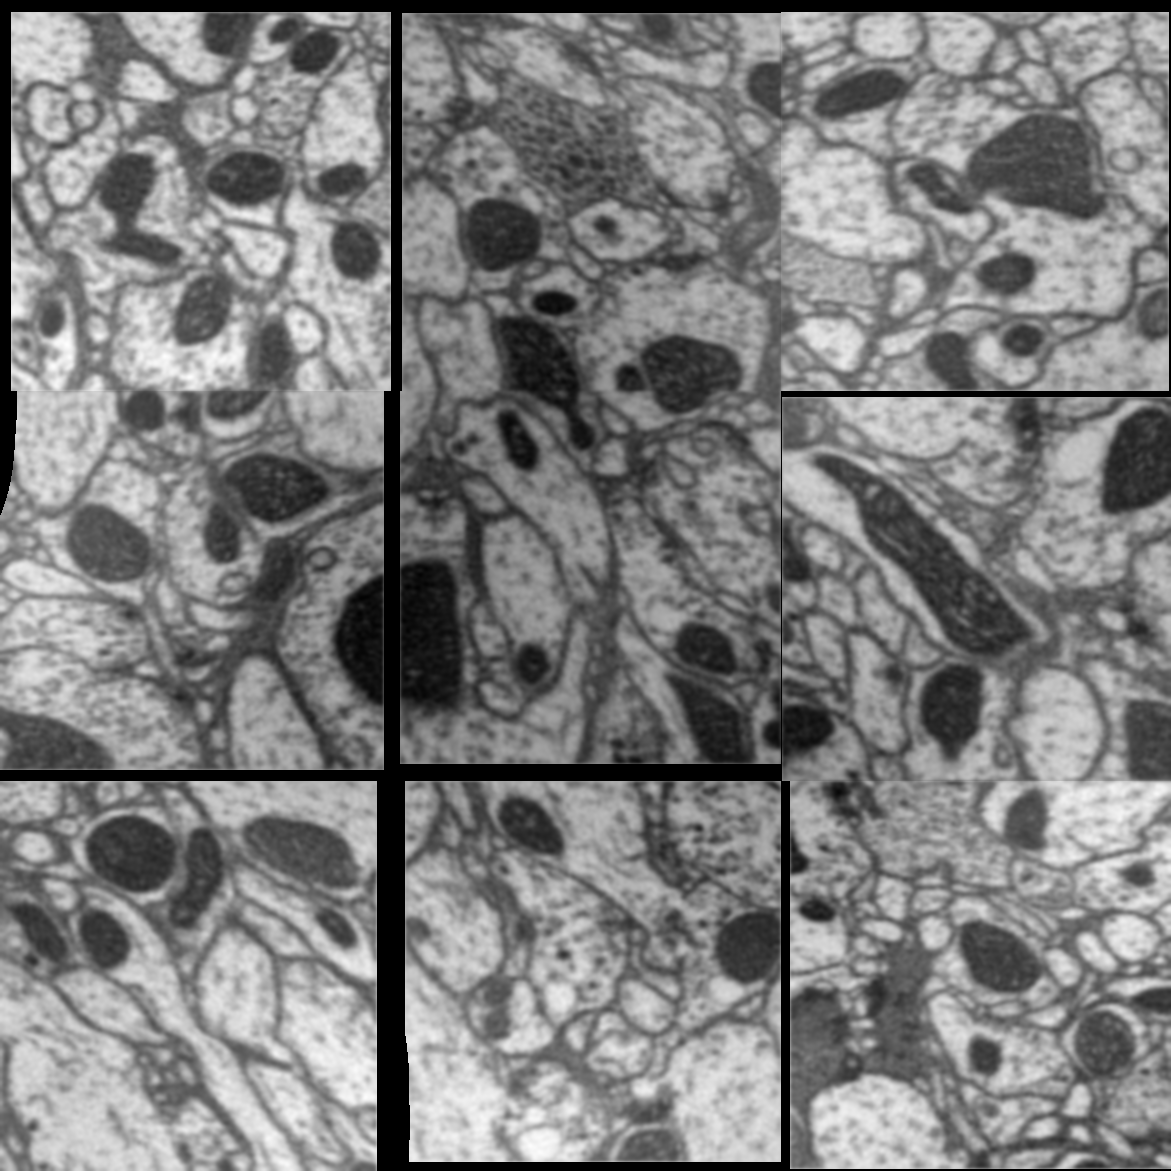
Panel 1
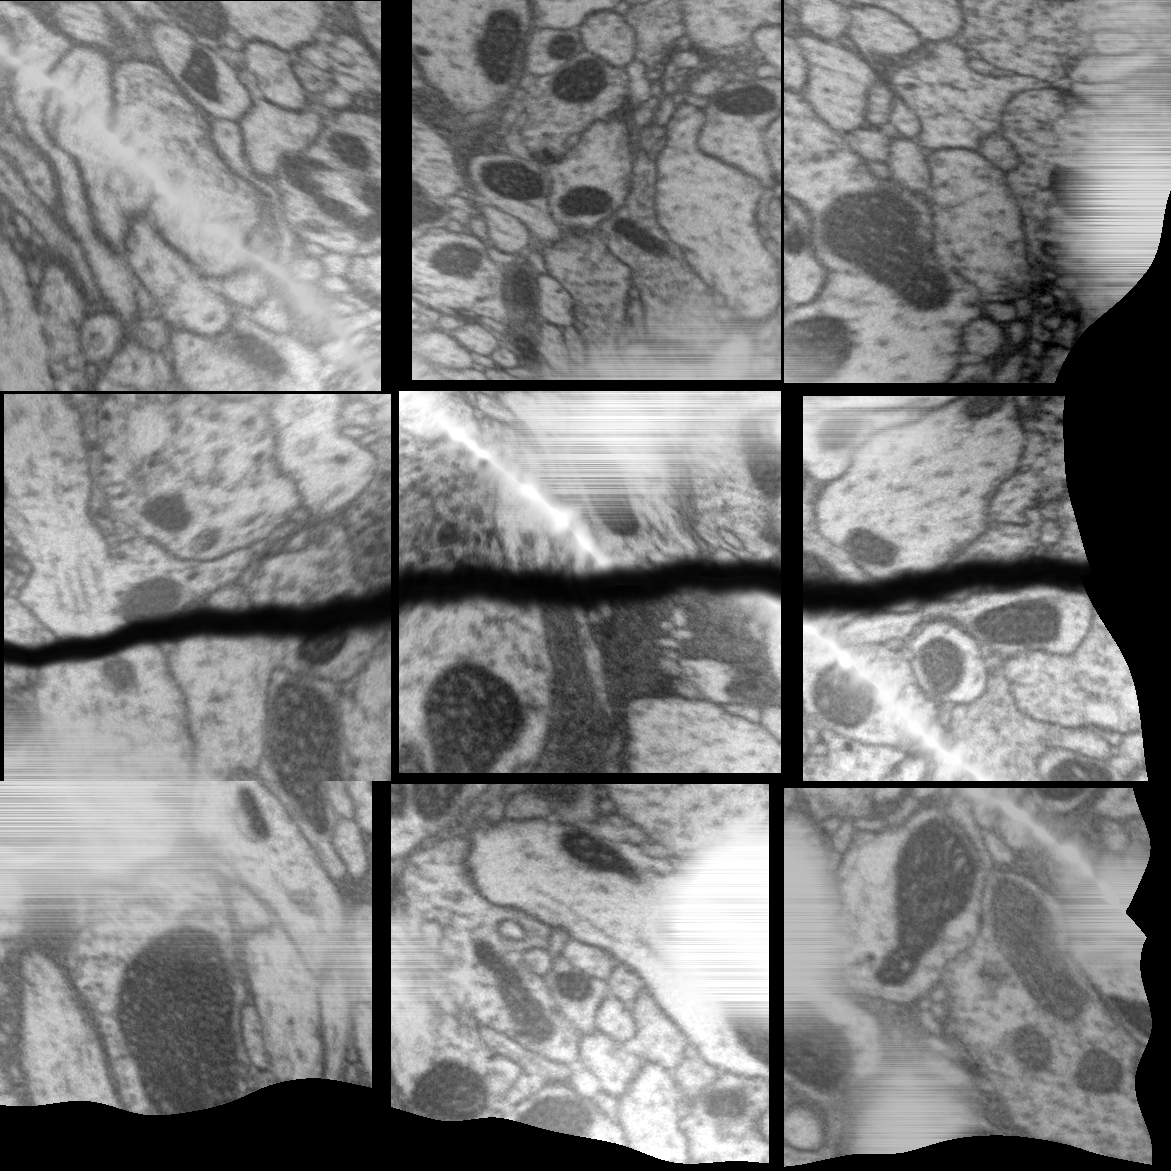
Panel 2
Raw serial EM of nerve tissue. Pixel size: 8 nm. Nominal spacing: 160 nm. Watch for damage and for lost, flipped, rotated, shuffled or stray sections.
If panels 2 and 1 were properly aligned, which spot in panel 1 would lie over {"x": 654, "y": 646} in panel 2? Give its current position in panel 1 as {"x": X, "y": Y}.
{"x": 826, "y": 1040}

